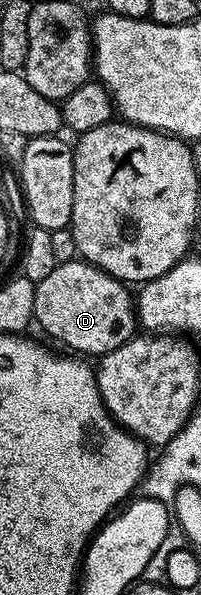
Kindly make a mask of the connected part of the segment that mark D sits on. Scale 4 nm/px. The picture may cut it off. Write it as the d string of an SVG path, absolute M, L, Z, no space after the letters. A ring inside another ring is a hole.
M38 226L31 230L20 255L20 267L23 278L36 284L32 318L37 324L40 322L41 329L93 357L110 353L133 338L132 330L138 324L133 292L131 295L120 280L79 257L57 263L50 241L52 232Z

